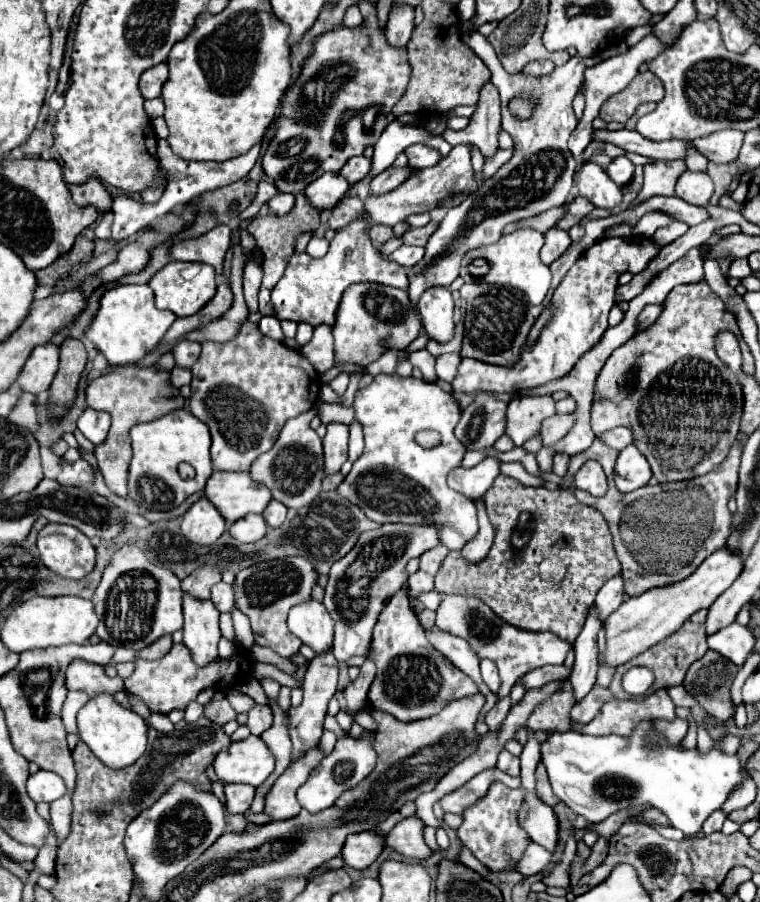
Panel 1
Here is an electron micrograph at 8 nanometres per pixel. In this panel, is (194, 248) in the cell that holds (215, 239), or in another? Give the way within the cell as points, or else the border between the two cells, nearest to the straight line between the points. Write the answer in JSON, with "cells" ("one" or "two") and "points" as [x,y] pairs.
{"cells":"one","points":[[204,241]]}

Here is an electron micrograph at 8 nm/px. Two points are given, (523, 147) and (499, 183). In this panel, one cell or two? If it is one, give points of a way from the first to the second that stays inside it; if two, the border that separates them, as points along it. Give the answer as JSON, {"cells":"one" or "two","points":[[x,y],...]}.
{"cells":"one","points":[[505,172],[497,179]]}

